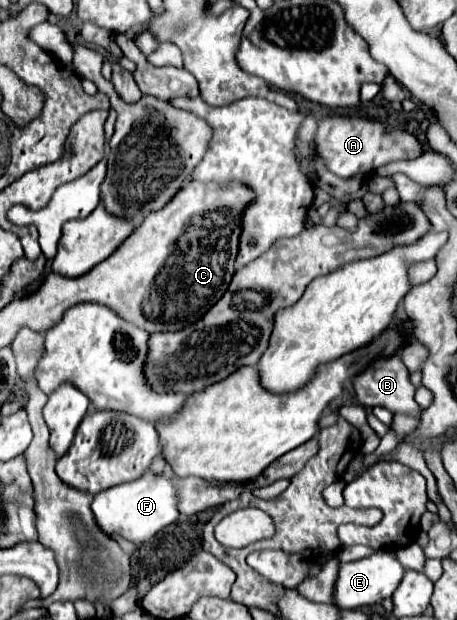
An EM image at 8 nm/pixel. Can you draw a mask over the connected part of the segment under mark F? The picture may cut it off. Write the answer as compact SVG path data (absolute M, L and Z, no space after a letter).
M147 470L141 478L133 482L125 482L95 494L91 508L97 518L97 524L109 536L119 534L135 544L147 542L153 534L157 534L161 528L179 518L179 498L173 480L175 476L171 474L153 474L151 470Z

